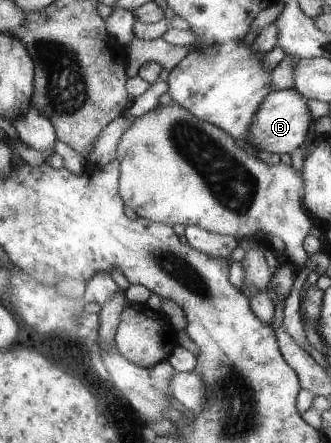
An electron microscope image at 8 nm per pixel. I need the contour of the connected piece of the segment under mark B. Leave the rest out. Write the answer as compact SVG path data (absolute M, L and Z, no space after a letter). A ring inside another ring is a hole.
M295 88L269 93L256 117L253 117L253 126L249 129L246 141L256 150L291 155L295 149L308 141L309 131L314 122L309 101L305 98Z

